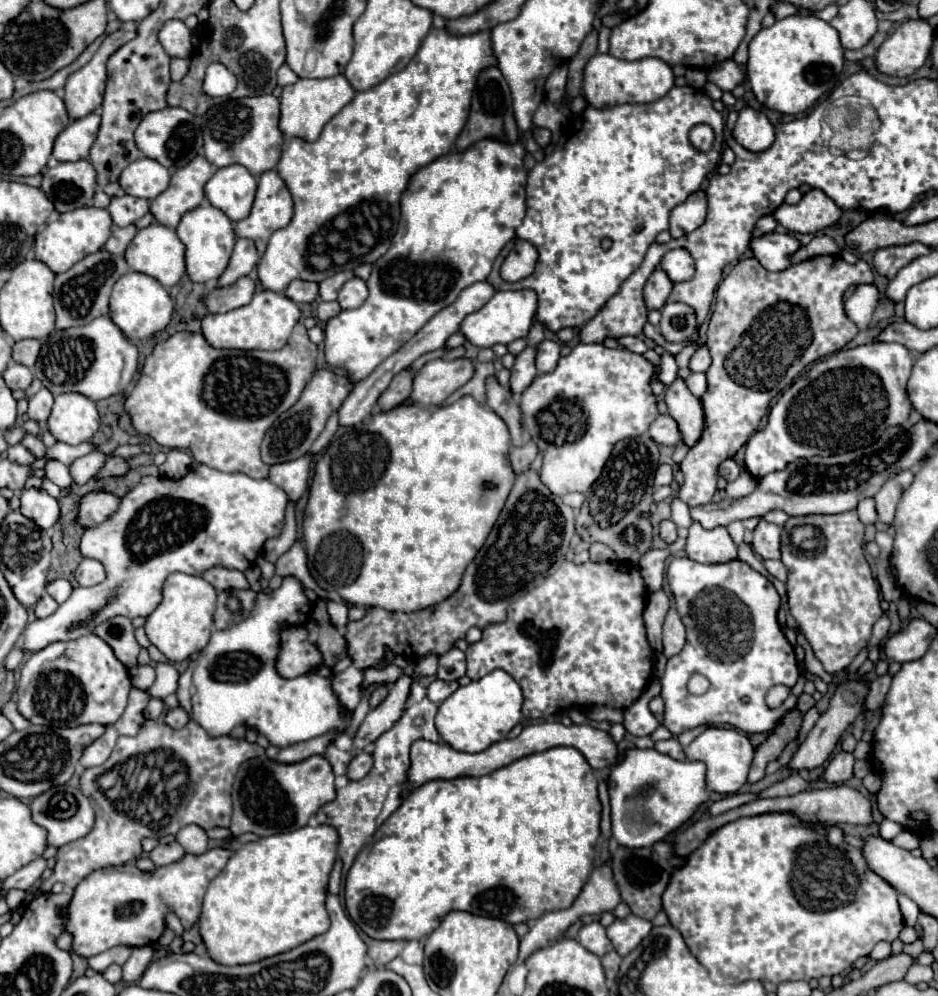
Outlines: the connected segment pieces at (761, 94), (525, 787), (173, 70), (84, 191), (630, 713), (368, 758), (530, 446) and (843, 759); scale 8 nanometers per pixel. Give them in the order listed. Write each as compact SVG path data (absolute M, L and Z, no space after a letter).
M787 16L751 40L745 68L747 82L763 106L781 114L801 114L835 90L843 70L843 46L829 22L815 16Z
M549 748L545 752L523 756L487 776L479 778L455 778L455 780L433 780L417 790L413 790L401 806L377 828L371 842L359 852L357 860L353 862L347 882L345 882L345 906L351 920L375 940L419 940L421 936L429 936L437 922L441 922L451 910L467 910L477 916L505 920L509 924L527 922L531 918L539 918L543 912L569 908L577 894L581 892L583 884L587 882L593 858L595 858L595 844L599 838L599 820L601 820L601 804L597 798L597 778L587 764L587 760L575 748Z
M173 58L170 64L170 77L174 82L178 82L185 78L187 70L189 70L189 62L191 58Z
M89 160L61 162L43 172L41 190L47 194L59 214L81 206L91 206L91 198L97 190L95 168Z
M653 678L653 682L639 696L639 700L635 700L633 706L629 706L623 712L623 726L631 736L649 736L655 732L659 722L653 716L653 712L649 710L649 702L659 694L661 694L661 682L659 682L659 678Z
M361 752L351 760L349 770L347 770L347 778L349 780L361 780L369 774L371 768L373 768L373 756L369 752Z
M529 440L525 446L521 448L515 448L511 446L511 452L509 452L509 460L511 460L511 468L517 476L521 476L521 472L527 472L529 464L533 462L533 458L537 456L537 446Z
M839 752L827 766L827 770L823 772L823 780L837 786L837 784L845 784L851 776L853 776L853 754L847 752Z

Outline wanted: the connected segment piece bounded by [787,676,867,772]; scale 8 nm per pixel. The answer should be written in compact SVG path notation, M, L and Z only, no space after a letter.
M853 676L853 678L849 678L847 682L839 684L835 696L833 696L831 702L829 702L827 712L821 714L821 718L817 720L817 724L813 726L813 730L807 734L807 738L803 740L803 744L799 746L799 750L793 754L793 758L791 758L791 762L787 764L787 768L799 772L799 770L813 770L813 768L821 766L821 764L831 756L831 752L835 750L835 746L837 746L841 734L845 732L845 728L863 712L865 694L867 694L867 686L865 686L863 680L857 678L857 676Z

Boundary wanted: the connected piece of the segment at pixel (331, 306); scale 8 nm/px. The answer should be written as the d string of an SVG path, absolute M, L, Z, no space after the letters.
M321 302L319 308L317 308L317 318L319 318L321 322L327 322L329 318L337 316L339 312L341 312L341 308L339 308L337 302Z

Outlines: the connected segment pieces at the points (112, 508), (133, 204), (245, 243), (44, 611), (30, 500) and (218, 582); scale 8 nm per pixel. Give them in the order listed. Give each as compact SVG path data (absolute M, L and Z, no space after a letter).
M93 490L87 492L79 502L77 522L83 528L97 528L97 524L103 524L113 512L117 512L121 504L121 498L107 490Z
M125 194L125 196L111 198L111 204L107 210L109 210L115 226L129 226L149 212L149 202L143 198Z
M239 238L239 240L235 242L233 254L231 254L231 258L229 258L229 266L227 266L225 272L219 276L219 280L217 280L215 286L237 282L241 276L247 276L247 274L253 270L255 264L257 264L257 250L255 250L253 242Z
M43 594L41 600L35 604L35 614L37 614L37 618L45 618L45 616L53 614L57 610L57 606L59 604L49 594Z
M27 488L21 492L19 498L21 498L19 512L33 520L39 528L47 530L59 520L59 504L45 490Z
M211 568L211 570L203 572L203 578L205 578L215 590L229 590L229 588L245 590L245 588L249 588L247 578L245 578L241 572L237 572L237 570Z

